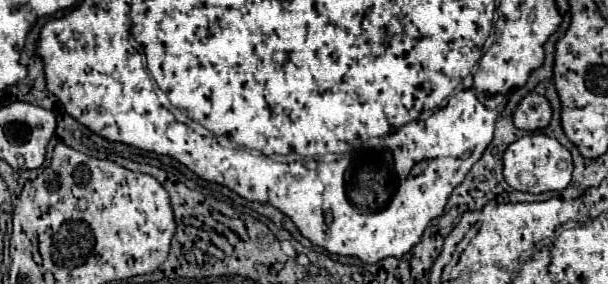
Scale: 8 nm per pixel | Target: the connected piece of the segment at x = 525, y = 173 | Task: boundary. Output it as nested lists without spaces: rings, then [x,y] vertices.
[[[529,134],[521,136],[517,142],[509,144],[503,156],[503,176],[507,184],[521,192],[543,194],[543,192],[561,192],[571,182],[573,172],[573,156],[571,152],[559,144],[559,140],[549,138],[545,134]]]

